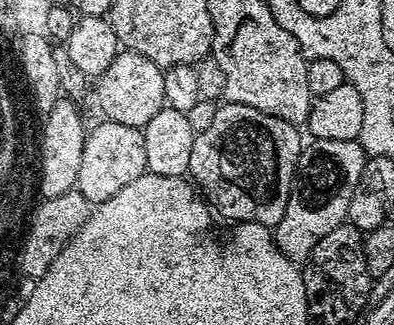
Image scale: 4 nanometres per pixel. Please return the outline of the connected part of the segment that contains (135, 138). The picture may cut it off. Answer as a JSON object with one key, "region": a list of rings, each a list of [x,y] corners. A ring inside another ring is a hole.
{"region":[[[109,121],[101,122],[87,130],[84,157],[80,157],[77,189],[91,205],[108,201],[108,197],[116,197],[116,193],[120,193],[124,185],[132,185],[132,181],[147,174],[142,128]]]}

